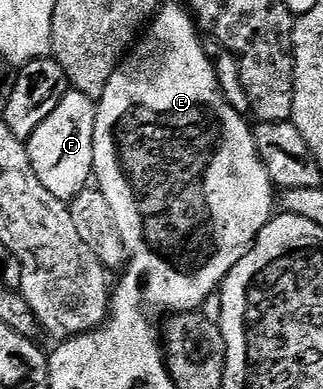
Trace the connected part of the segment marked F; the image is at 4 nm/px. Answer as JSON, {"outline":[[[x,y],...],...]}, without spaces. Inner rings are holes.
{"outline":[[[69,90],[58,102],[58,110],[34,130],[26,147],[30,166],[38,174],[38,182],[54,194],[54,198],[71,202],[78,193],[85,191],[94,173],[94,122],[96,121],[97,101],[93,97],[75,90]],[[89,180],[89,184],[88,184]]]}

